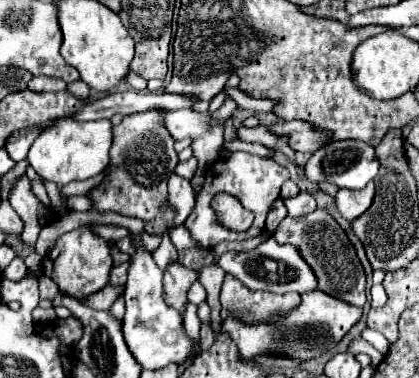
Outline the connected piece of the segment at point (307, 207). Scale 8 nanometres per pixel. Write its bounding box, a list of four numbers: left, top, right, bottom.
[285,191,315,217]

